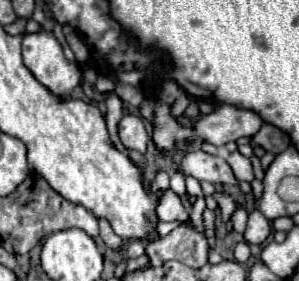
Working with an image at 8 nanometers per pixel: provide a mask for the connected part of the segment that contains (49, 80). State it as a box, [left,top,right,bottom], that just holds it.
[23,33,79,99]

